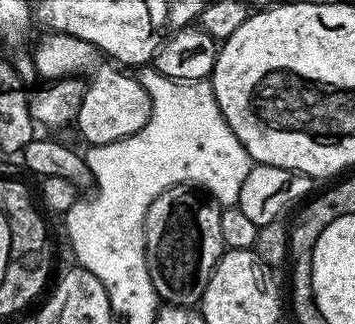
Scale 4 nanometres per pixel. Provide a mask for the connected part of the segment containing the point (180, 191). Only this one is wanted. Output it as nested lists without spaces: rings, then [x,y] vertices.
[[[189,184],[168,188],[163,194],[156,196],[156,200],[152,200],[146,213],[146,259],[152,284],[163,303],[191,308],[201,303],[204,288],[224,253],[220,236],[222,212],[223,207],[219,206],[216,199],[210,197],[205,190]]]

